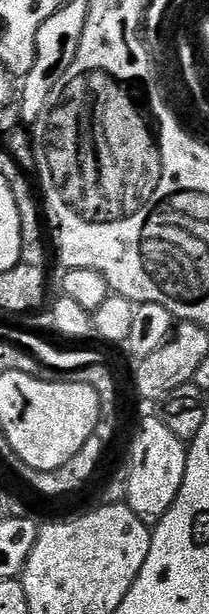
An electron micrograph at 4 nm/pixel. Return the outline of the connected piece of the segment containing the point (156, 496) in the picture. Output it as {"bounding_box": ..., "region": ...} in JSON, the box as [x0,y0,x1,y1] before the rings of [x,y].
{"bounding_box":[126,415,188,527],"region":[[[152,415],[141,423],[140,430],[132,441],[132,450],[129,451],[128,462],[126,462],[128,470],[126,504],[130,511],[134,511],[134,515],[138,515],[138,519],[142,519],[142,523],[154,527],[164,518],[166,511],[170,511],[174,499],[178,499],[178,491],[182,491],[182,483],[186,479],[187,462],[188,445],[182,439],[178,439],[178,435],[174,435],[174,431],[170,431],[170,427],[166,427],[166,423],[162,423],[159,416]]]}

